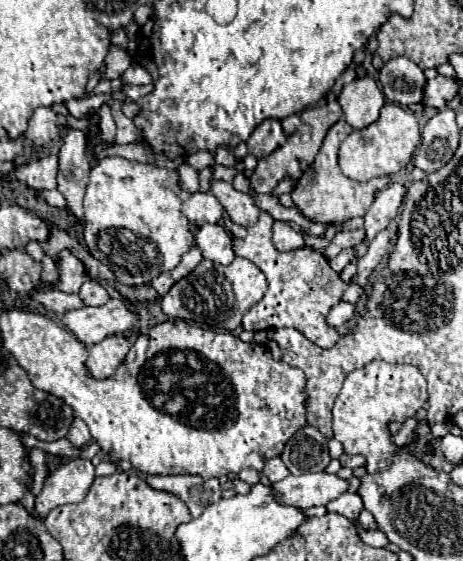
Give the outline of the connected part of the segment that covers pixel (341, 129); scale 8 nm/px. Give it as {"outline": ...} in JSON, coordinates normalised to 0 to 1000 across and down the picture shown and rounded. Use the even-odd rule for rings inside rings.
{"outline":[[[730,214],[704,239],[700,246],[700,257],[678,285],[678,292],[652,310],[652,317],[639,324],[635,339],[631,339],[631,357],[639,364],[639,371],[661,385],[670,389],[674,396],[700,396],[700,399],[739,399],[756,389],[769,389],[769,385],[786,385],[808,357],[808,346],[816,339],[825,339],[842,317],[825,314],[825,317],[803,317],[799,324],[769,324],[769,321],[756,321],[739,310],[739,303],[730,299],[730,264],[734,264],[734,253],[760,235],[765,228],[743,217],[743,214]]]}

